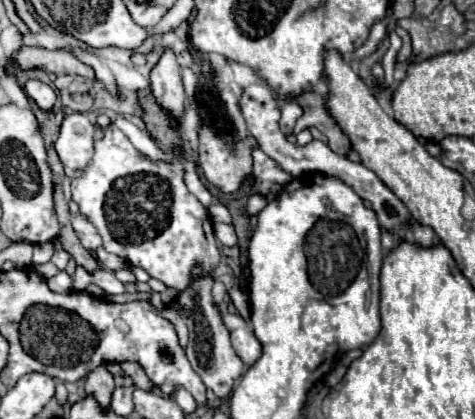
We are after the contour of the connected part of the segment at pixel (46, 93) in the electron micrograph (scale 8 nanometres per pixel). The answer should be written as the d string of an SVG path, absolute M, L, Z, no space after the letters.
M28 79L26 85L24 85L24 91L28 93L28 97L40 107L40 109L46 109L50 111L54 101L56 101L56 93L50 85L38 81L38 79Z

